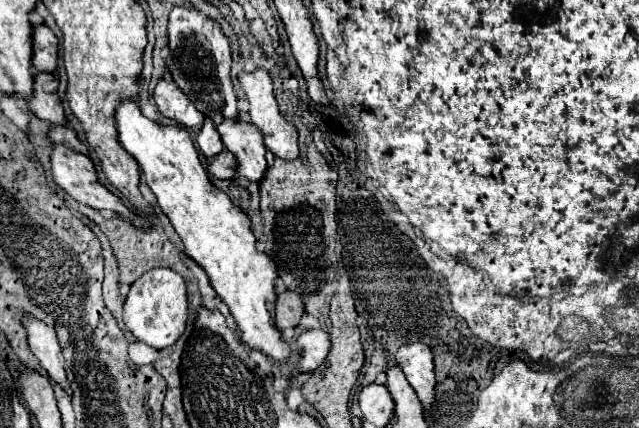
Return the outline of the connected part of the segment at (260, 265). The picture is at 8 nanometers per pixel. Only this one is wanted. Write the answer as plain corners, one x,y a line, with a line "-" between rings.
120,99
116,107
116,129
120,145
138,161
146,185
156,195
162,213
170,219
182,239
186,255
208,273
212,287
228,305
242,333
242,341
278,361
284,361
290,355
290,347
280,339
280,333
274,327
276,265
266,253
256,249
248,217
226,193
210,183
186,129
160,125
148,119
132,99

